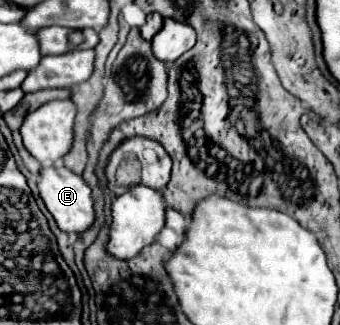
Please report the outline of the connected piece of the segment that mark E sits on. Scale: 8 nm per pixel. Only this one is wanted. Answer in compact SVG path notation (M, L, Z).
M63 159L43 165L41 163L41 181L39 181L39 193L45 201L49 213L55 217L57 225L65 233L83 233L95 223L95 201L91 187L85 183L81 175L75 175L64 166Z

